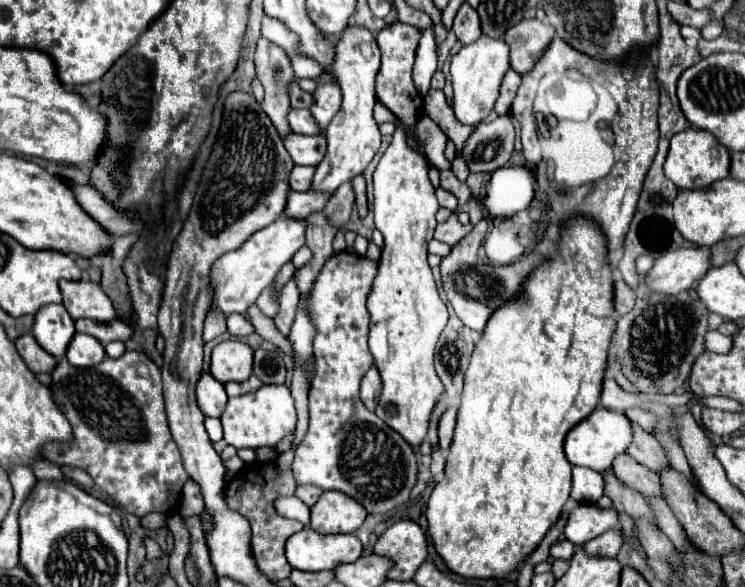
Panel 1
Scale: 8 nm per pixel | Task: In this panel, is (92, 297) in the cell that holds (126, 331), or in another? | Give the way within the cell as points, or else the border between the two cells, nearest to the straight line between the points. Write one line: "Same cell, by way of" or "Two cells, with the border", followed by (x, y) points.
Two cells, with the border (75, 321), (81, 319), (92, 319), (98, 322), (108, 323), (117, 319)

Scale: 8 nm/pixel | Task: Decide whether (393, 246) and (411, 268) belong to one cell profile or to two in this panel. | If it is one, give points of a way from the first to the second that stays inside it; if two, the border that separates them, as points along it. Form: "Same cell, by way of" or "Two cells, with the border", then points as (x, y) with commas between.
Same cell, by way of (402, 257)

